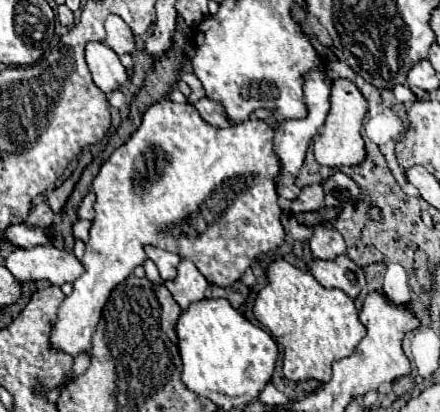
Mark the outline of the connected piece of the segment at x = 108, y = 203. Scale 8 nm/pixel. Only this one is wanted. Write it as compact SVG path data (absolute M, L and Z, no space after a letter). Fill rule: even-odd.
M168 97L154 103L144 113L140 127L110 155L94 179L96 217L82 259L86 271L74 281L72 295L62 303L50 343L72 357L90 351L92 331L102 315L102 307L112 289L128 279L134 267L146 261L144 245L154 245L172 251L182 259L190 259L206 281L216 283L218 287L234 285L250 267L252 259L280 247L284 243L284 227L280 223L282 209L278 205L278 193L272 183L272 177L278 171L272 139L274 129L262 119L248 119L232 129L218 129L206 123L190 103L174 103ZM148 157L156 157L156 167L148 169L146 177L138 177L140 169L146 167Z

